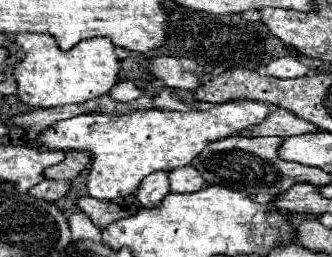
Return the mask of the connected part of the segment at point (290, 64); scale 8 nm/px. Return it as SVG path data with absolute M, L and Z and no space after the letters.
M279 57L267 65L267 75L277 79L295 79L307 75L307 67L297 57Z

